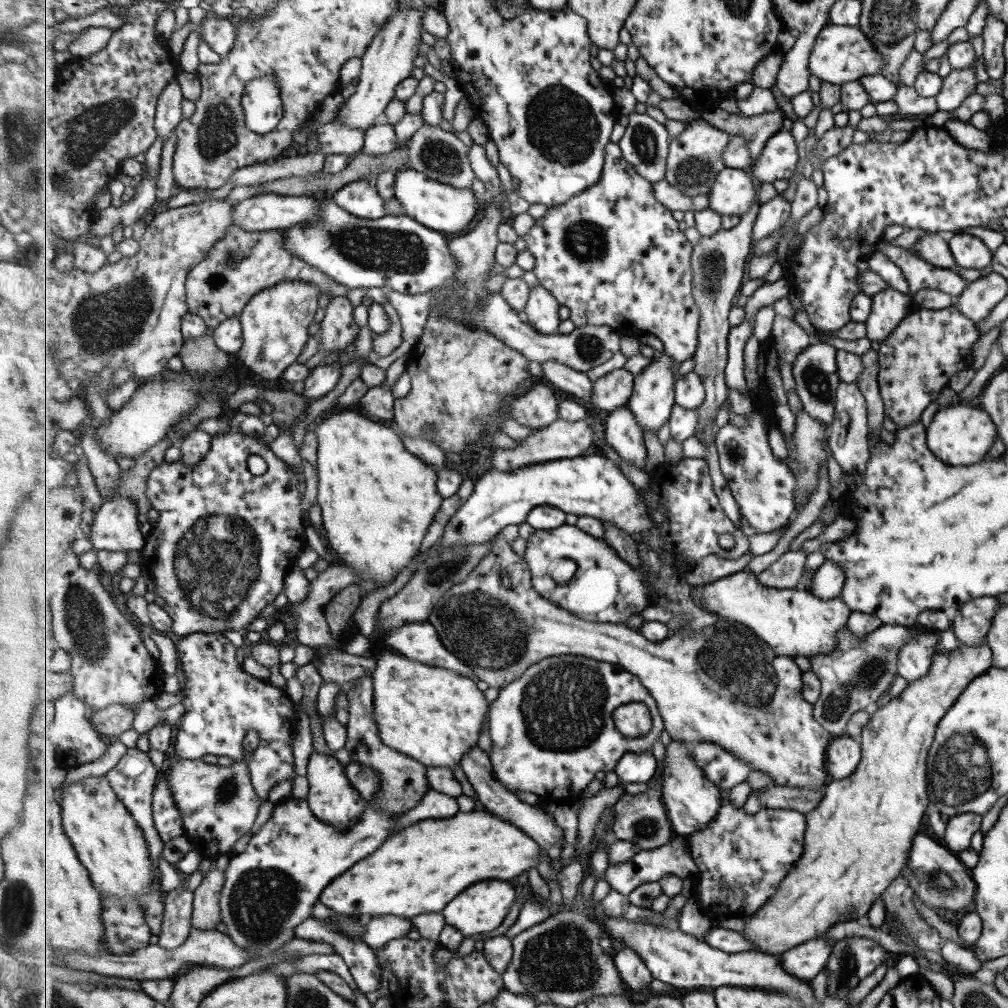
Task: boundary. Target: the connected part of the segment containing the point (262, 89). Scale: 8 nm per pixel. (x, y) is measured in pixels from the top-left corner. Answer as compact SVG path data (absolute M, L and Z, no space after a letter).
M275 74L259 76L247 82L243 93L243 121L252 132L267 134L282 121L284 106Z

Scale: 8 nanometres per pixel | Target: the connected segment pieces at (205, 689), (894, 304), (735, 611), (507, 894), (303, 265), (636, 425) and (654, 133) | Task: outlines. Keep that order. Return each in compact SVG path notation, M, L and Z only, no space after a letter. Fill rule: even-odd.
M194 632L193 635L187 635L178 640L175 648L186 676L185 697L182 702L187 710L173 744L176 756L183 760L197 760L203 758L205 754L213 754L217 757L228 756L234 761L245 759L250 764L254 789L263 800L269 798L271 790L279 782L285 782L285 780L294 782L298 775L295 774L295 756L293 756L294 734L299 732L297 730L299 716L295 710L298 704L288 695L286 688L271 684L270 678L260 679L248 673L235 656L237 646L226 634ZM251 730L259 732L261 740L252 754L246 754L245 740Z
M887 286L871 296L871 306L864 322L866 337L878 343L889 336L893 327L910 313L913 297Z
M749 570L697 587L701 588L702 600L705 602L703 608L716 612L718 617L748 626L768 642L778 655L793 658L804 656L809 660L813 655L834 651L838 646L837 634L845 626L851 611L839 597L821 600L800 587L780 589L765 586Z
M487 880L487 882L481 881L479 884L471 886L467 892L463 892L463 896L457 896L445 908L443 916L445 916L446 924L455 926L465 937L484 934L499 928L515 904L515 898L517 898L515 886L515 882L509 880L505 880L505 882L503 880Z
M235 224L229 228L223 239L217 241L215 247L209 251L207 258L189 273L188 279L186 280L186 289L190 313L202 316L208 326L215 328L227 319L242 315L247 303L261 291L290 280L313 282L322 290L332 291L334 297L346 297L349 294L349 287L337 284L331 275L322 273L319 269L316 269L316 266L300 259L300 256L293 254L287 247L283 248L284 236L284 229L248 231L242 226Z
M627 405L620 406L609 412L603 426L608 446L615 450L625 462L648 472L649 452L647 452L643 428L635 413Z
M631 113L628 120L629 123L624 135L618 142L624 156L631 164L634 164L641 176L647 177L647 180L650 180L652 183L665 179L670 155L670 144L673 139L668 133L668 128L646 113Z

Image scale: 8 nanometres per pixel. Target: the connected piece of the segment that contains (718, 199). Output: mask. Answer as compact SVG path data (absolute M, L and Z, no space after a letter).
M725 167L710 192L710 207L727 216L742 216L756 202L758 190L746 169Z

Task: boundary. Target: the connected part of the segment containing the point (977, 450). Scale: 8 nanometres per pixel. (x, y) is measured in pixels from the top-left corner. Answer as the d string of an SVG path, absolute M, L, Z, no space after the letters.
M961 404L940 407L925 429L926 446L932 454L947 465L968 466L985 460L987 451L996 438L995 425L983 408Z

